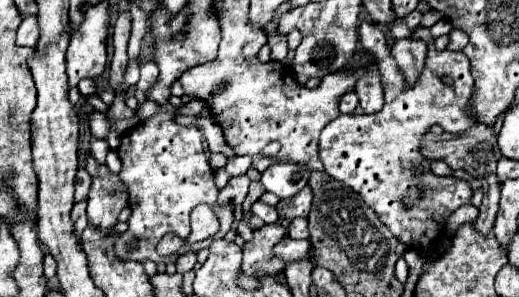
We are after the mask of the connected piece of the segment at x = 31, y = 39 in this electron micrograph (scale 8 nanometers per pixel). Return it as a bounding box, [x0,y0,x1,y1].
[17,16,39,46]

